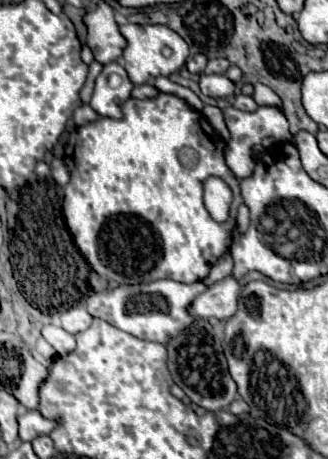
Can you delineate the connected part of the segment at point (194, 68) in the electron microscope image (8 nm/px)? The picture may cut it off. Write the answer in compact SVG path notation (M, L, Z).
M197 53L195 57L187 59L187 69L189 69L189 73L203 73L205 65L207 65L207 57L205 57L203 53Z

